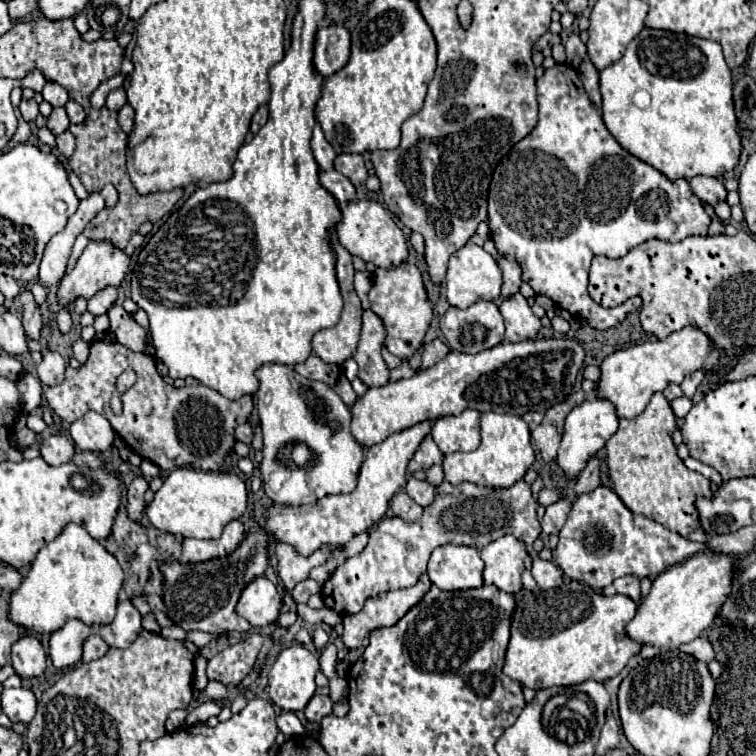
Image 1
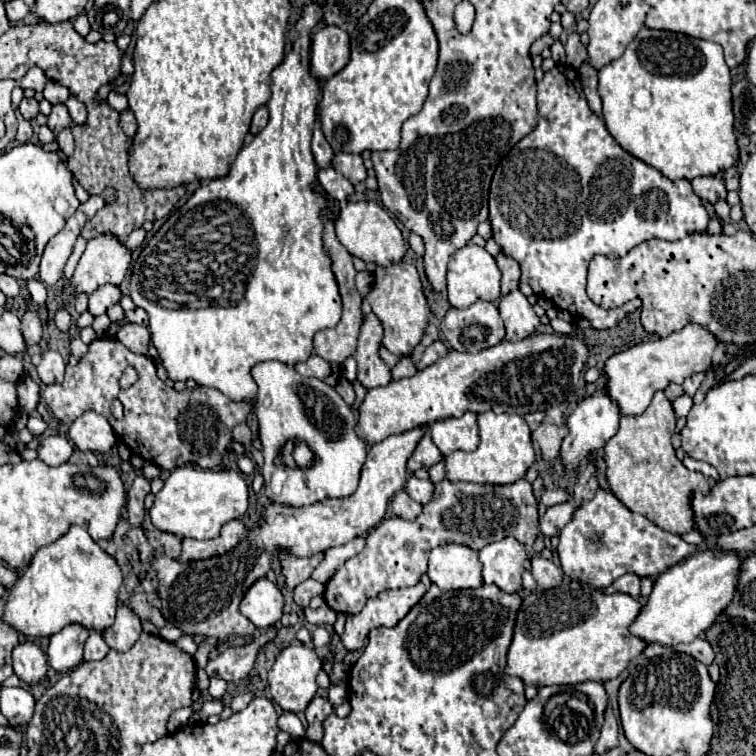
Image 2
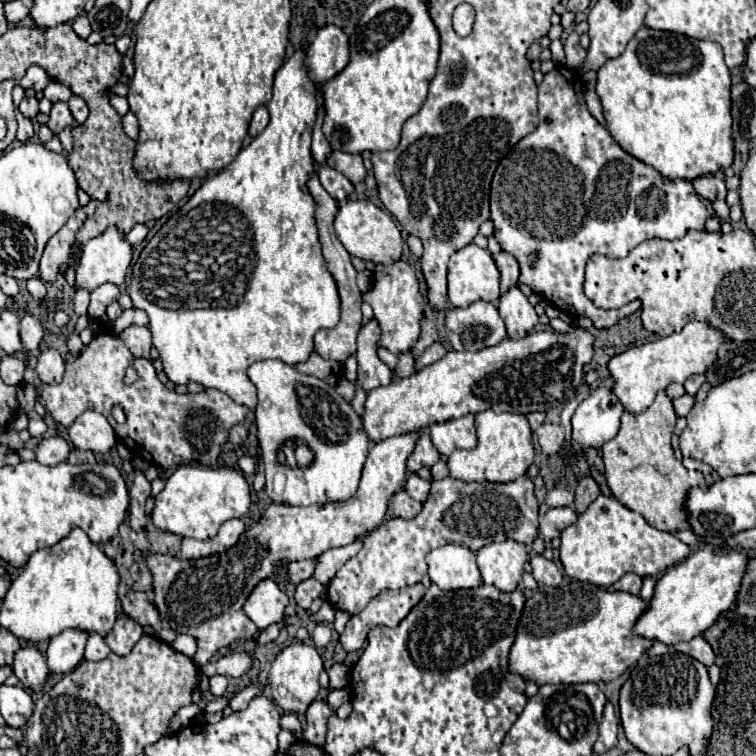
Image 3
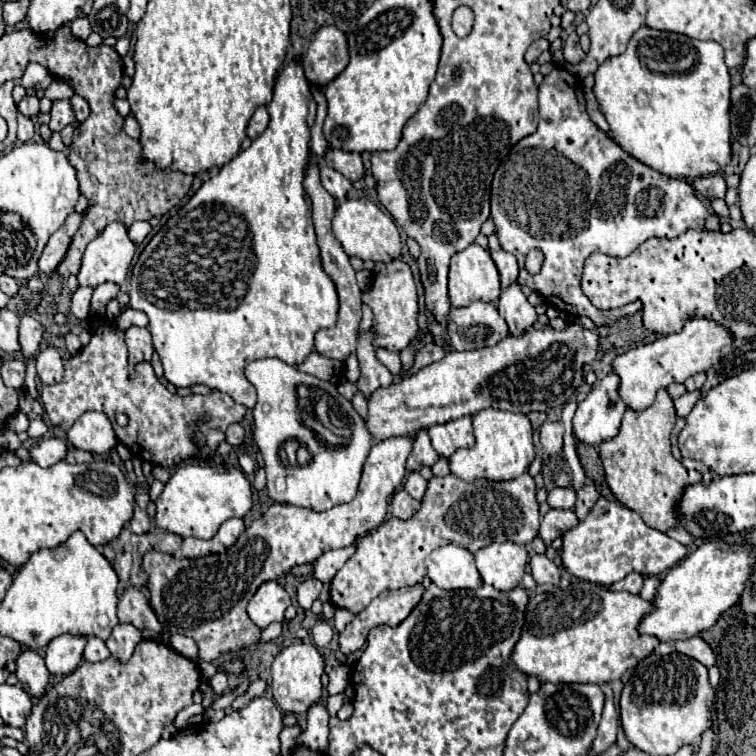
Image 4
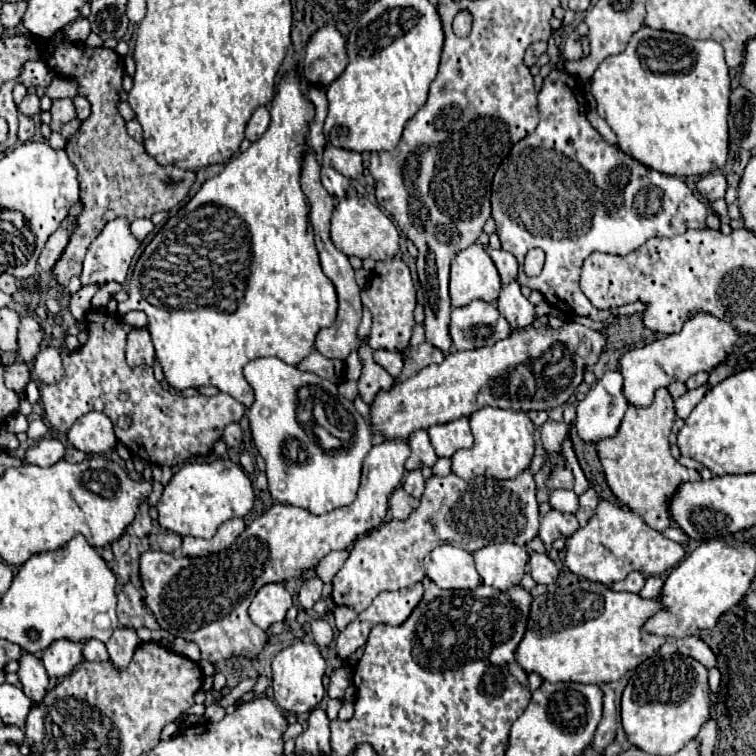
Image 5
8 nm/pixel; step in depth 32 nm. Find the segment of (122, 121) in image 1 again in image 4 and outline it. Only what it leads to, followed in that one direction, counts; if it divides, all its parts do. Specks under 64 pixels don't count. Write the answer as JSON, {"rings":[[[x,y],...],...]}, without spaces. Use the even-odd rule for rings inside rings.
{"rings":[[[128,114],[128,116],[124,118],[124,130],[126,130],[126,134],[128,134],[130,138],[134,138],[134,140],[140,138],[140,126],[138,126],[134,114]]]}

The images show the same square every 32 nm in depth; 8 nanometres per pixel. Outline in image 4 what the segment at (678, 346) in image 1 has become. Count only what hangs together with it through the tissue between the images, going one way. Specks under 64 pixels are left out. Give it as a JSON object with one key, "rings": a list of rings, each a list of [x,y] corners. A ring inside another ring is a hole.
{"rings":[[[704,318],[688,320],[682,332],[658,338],[650,344],[632,348],[622,356],[614,358],[612,372],[620,378],[618,394],[628,408],[640,412],[654,402],[656,392],[660,388],[666,388],[672,382],[682,384],[686,378],[698,372],[706,372],[710,366],[714,366],[720,360],[720,348],[732,344],[732,340],[734,340],[732,334],[726,328],[720,328],[720,324],[712,324],[712,320]]]}

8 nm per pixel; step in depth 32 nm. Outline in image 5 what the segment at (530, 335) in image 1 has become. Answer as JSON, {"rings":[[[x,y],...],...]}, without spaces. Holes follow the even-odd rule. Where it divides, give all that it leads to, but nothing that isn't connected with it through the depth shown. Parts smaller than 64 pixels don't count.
{"rings":[[[516,280],[500,290],[498,310],[508,320],[512,332],[518,332],[518,330],[530,326],[534,322],[534,318],[536,318],[534,306],[522,296],[520,284]]]}

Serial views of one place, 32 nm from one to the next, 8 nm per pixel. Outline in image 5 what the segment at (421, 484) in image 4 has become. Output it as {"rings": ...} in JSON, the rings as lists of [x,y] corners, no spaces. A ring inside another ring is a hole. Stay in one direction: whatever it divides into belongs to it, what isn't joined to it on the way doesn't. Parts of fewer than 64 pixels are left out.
{"rings":[[[420,470],[408,472],[406,478],[404,478],[404,484],[402,484],[402,488],[404,488],[410,496],[414,496],[414,498],[420,498],[420,496],[422,496],[424,486],[426,486],[426,480],[424,480],[424,476],[420,474]]]}

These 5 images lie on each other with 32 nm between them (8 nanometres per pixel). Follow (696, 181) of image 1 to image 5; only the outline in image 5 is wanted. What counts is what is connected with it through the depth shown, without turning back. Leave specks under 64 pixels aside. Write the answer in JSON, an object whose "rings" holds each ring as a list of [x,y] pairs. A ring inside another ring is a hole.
{"rings":[[[710,172],[706,176],[702,176],[698,182],[696,182],[696,190],[710,202],[718,200],[718,198],[724,198],[724,192],[726,192],[728,184],[726,184],[726,178],[720,174],[720,172]]]}

